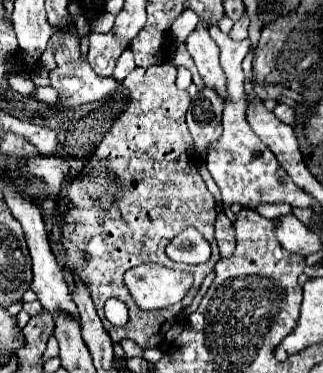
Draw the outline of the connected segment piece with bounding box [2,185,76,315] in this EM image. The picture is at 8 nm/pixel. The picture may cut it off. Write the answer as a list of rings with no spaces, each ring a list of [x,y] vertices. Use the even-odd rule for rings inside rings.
[[[2,185],[2,193],[4,193],[4,199],[6,199],[12,215],[20,221],[20,225],[24,229],[24,235],[26,235],[26,243],[28,243],[30,257],[32,257],[32,271],[34,271],[34,279],[32,279],[32,287],[30,289],[38,295],[38,301],[50,313],[54,313],[58,309],[64,309],[64,311],[76,315],[76,303],[72,301],[70,289],[68,289],[68,285],[66,285],[66,281],[62,277],[62,267],[58,265],[56,255],[54,255],[54,251],[50,247],[50,239],[48,239],[48,231],[44,227],[42,211],[32,201],[28,201],[28,197],[24,197],[20,191],[16,191],[10,185]]]

